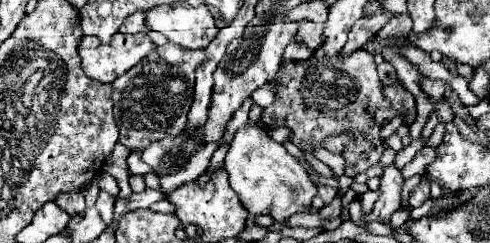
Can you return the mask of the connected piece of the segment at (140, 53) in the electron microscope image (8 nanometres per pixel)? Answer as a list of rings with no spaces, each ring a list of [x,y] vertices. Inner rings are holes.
[[[116,33],[110,43],[102,43],[98,37],[82,37],[78,53],[82,59],[82,69],[84,73],[100,83],[112,83],[116,77],[120,77],[122,73],[126,73],[128,69],[132,69],[136,63],[140,63],[156,45],[152,43],[152,39],[144,33],[138,35],[124,35],[124,33]]]

